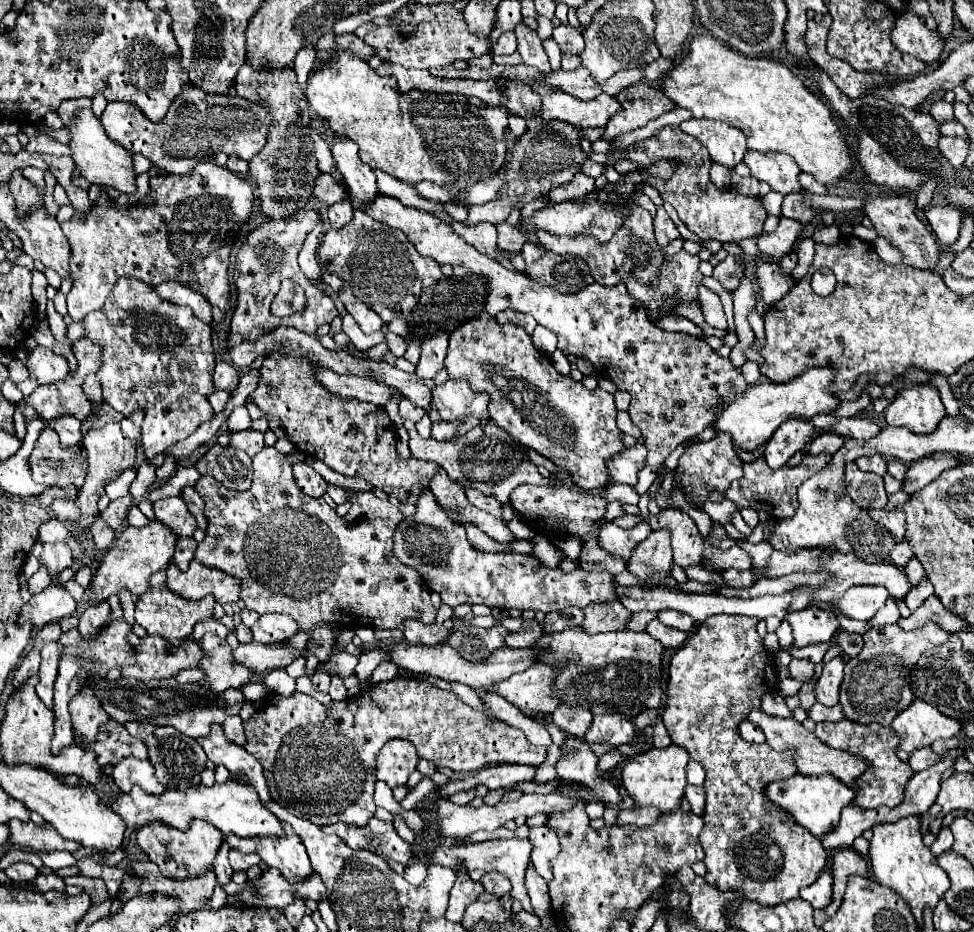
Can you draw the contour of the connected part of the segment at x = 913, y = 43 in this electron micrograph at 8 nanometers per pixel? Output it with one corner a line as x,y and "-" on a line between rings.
905,11
897,17
893,29
893,43
897,49
919,57
925,63
935,63
943,53
943,39
937,31
929,31
925,23
911,11

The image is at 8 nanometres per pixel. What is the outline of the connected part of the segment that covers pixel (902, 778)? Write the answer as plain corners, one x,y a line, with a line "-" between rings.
841,719
837,723
817,723
815,735
823,741
829,743
829,747
835,749
845,749
851,755
857,755
859,759
865,759
869,763
865,775
861,775
859,789
855,793
855,803
865,809
873,807
897,807
903,801
903,791
907,781
913,777
913,769
909,767
907,761
901,761
897,757
897,745
899,745
899,735
891,727
883,727
879,723
871,725
861,725
849,719

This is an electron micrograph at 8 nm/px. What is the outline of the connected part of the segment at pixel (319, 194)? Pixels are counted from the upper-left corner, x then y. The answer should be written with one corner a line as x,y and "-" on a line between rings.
323,173
323,175
315,181
313,193
315,193
315,199
317,199
319,203
323,203
325,207
349,199
347,187
345,187
343,183
339,183
339,181
335,181
333,175
329,175
329,173

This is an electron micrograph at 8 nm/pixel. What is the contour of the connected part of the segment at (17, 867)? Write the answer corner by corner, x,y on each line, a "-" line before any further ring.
13,863
5,869
5,873
11,881
31,881
37,877
39,871
29,863

